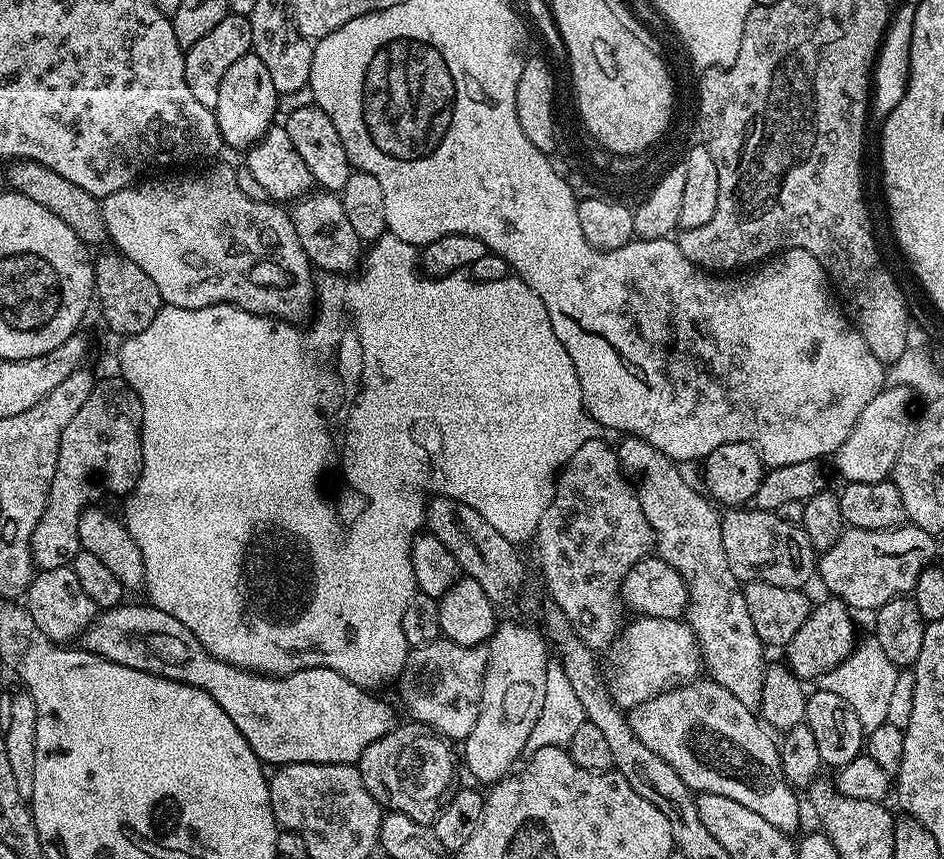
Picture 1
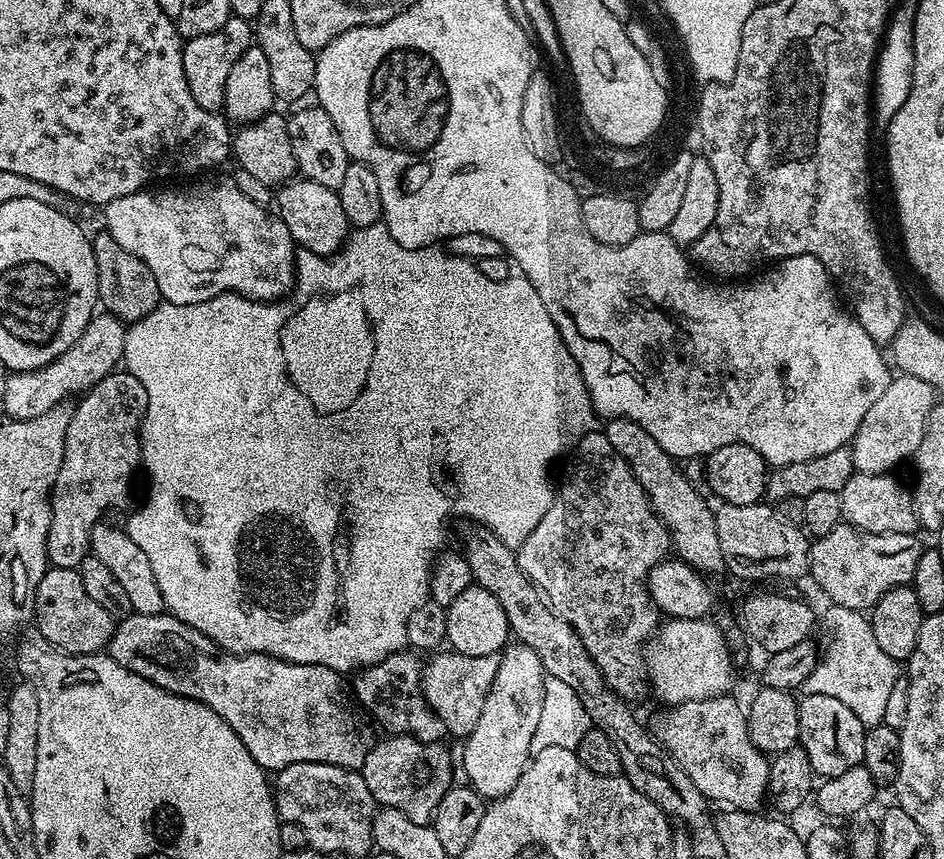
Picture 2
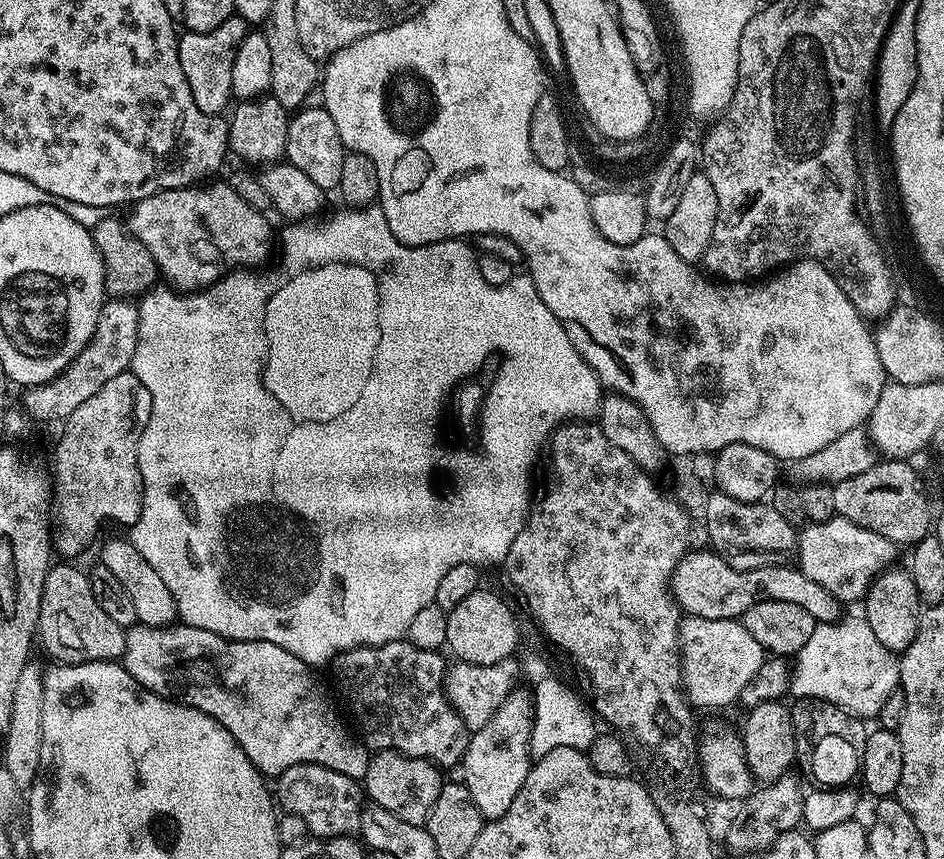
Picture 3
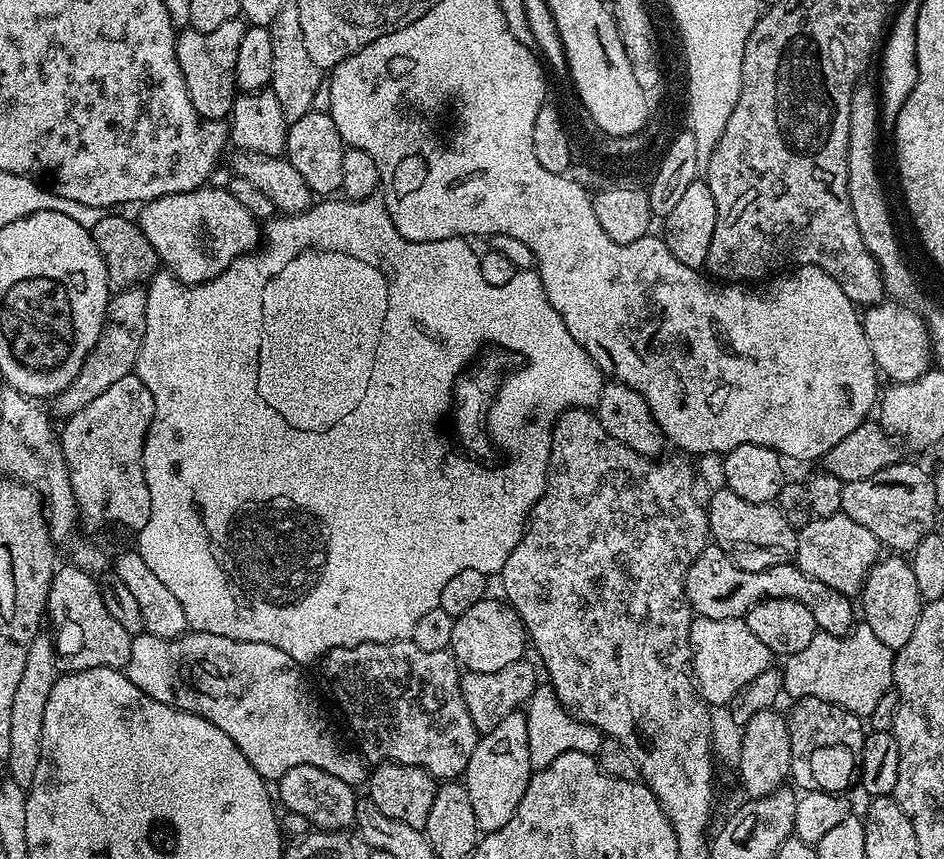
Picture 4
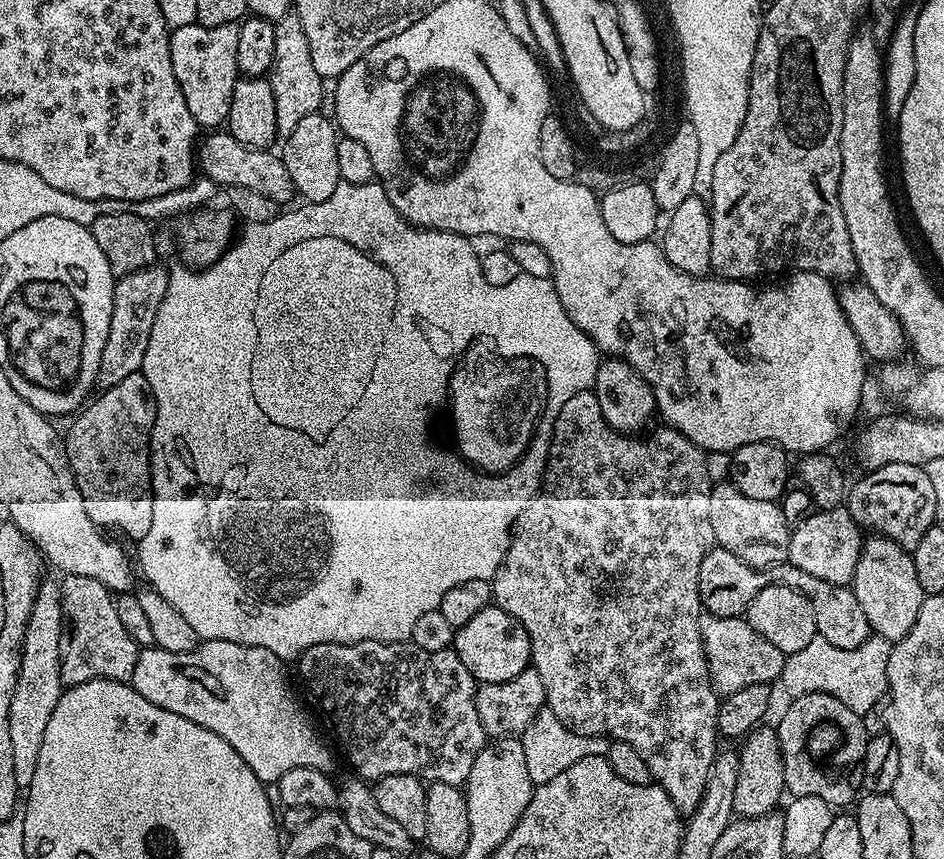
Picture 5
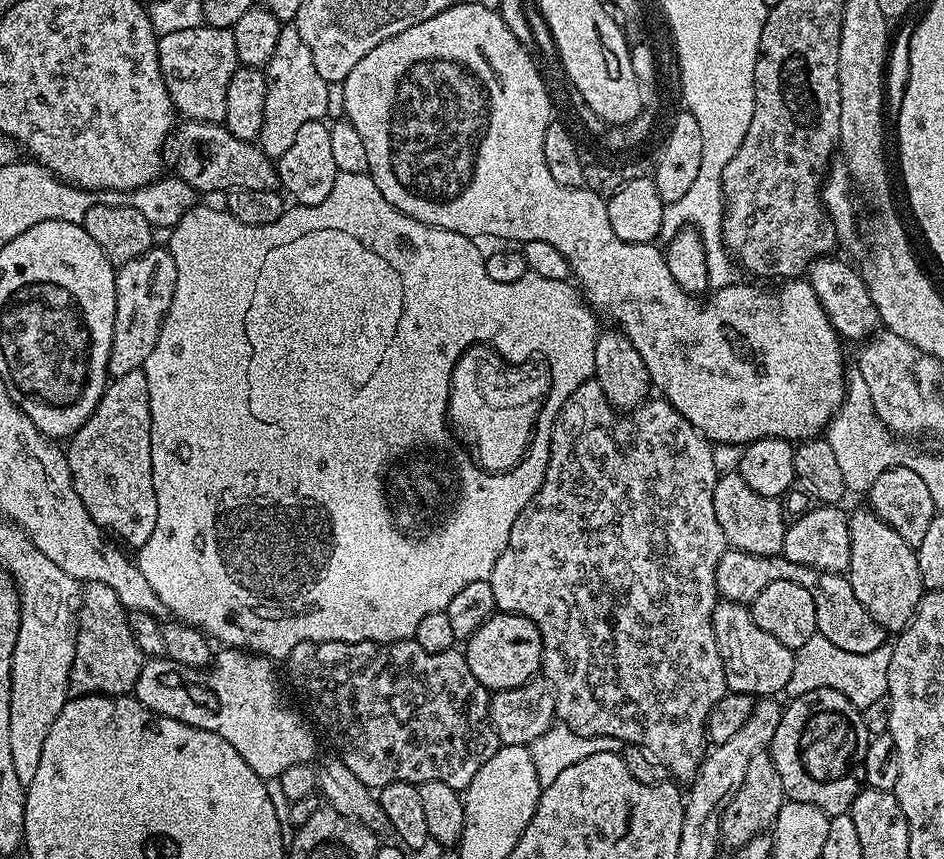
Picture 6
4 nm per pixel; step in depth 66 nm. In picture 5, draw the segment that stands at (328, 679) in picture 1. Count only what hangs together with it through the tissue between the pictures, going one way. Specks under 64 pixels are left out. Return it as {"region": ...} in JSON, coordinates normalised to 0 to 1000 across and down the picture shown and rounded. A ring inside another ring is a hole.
{"region":[[[217,745],[199,759],[149,753],[138,795],[150,813],[155,813],[155,817],[163,817],[163,822],[172,822],[172,827],[180,827],[180,831],[193,831],[193,836],[201,836],[201,841],[210,841],[210,845],[218,845],[218,850],[239,859],[239,864],[256,878],[256,887],[261,887],[261,892],[265,892],[265,896],[269,896],[283,915],[292,912],[307,896],[332,894],[338,899],[353,898],[353,867],[343,863],[321,817],[305,806],[305,782],[301,778],[304,778],[302,769],[281,754],[238,745]]]}

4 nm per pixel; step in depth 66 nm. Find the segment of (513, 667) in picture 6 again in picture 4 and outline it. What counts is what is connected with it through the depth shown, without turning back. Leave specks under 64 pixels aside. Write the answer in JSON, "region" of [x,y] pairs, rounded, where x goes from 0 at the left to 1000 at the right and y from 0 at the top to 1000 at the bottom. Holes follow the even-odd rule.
{"region":[[[514,696],[502,701],[492,715],[481,721],[481,738],[477,738],[477,758],[483,765],[484,774],[488,779],[519,785],[523,780],[532,780],[536,775],[547,773],[549,769],[556,767],[557,737],[555,725],[551,722],[551,716],[542,709],[541,703],[533,697],[521,697]]]}

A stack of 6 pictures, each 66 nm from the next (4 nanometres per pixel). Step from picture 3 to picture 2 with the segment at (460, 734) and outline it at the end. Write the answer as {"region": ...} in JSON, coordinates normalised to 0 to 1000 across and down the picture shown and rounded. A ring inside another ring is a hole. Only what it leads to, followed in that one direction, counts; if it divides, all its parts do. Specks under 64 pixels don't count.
{"region":[[[429,757],[413,761],[405,766],[405,771],[390,778],[380,779],[372,788],[371,806],[376,818],[382,825],[386,823],[408,847],[411,857],[438,857],[440,861],[452,866],[464,866],[471,860],[469,857],[472,857],[472,849],[449,815],[449,806],[445,802],[447,768],[444,766],[444,763]]]}

